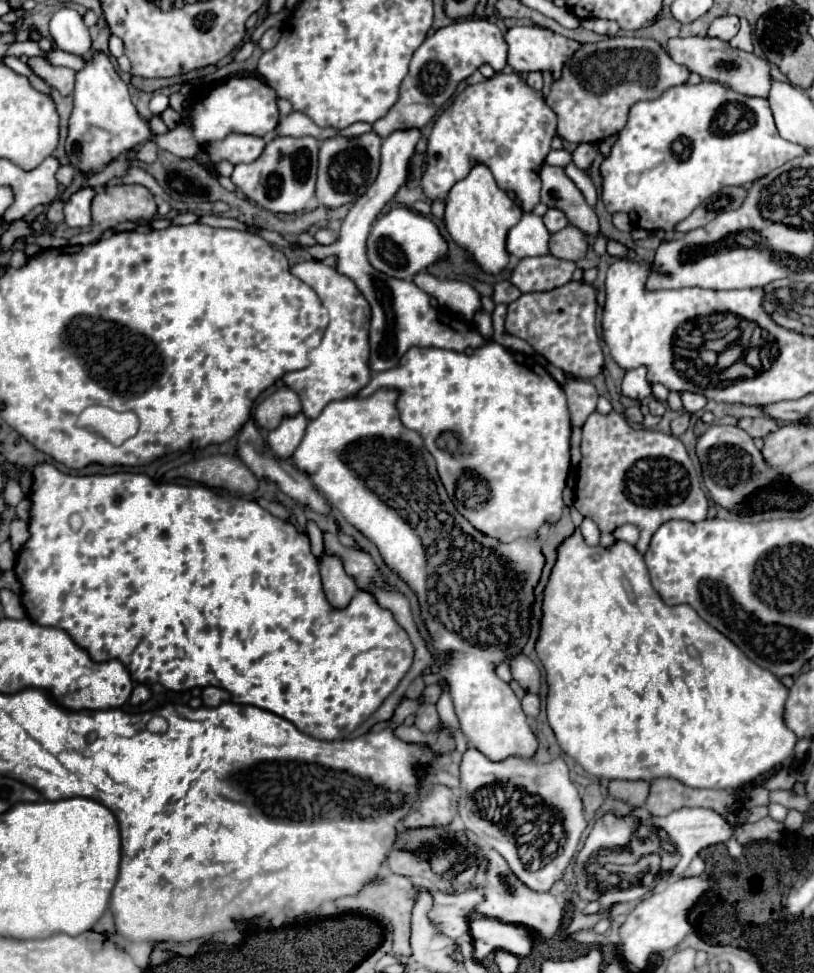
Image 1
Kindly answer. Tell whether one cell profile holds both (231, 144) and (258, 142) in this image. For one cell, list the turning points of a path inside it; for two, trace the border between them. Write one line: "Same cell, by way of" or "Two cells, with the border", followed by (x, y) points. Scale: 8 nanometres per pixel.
Same cell, by way of (245, 141)

